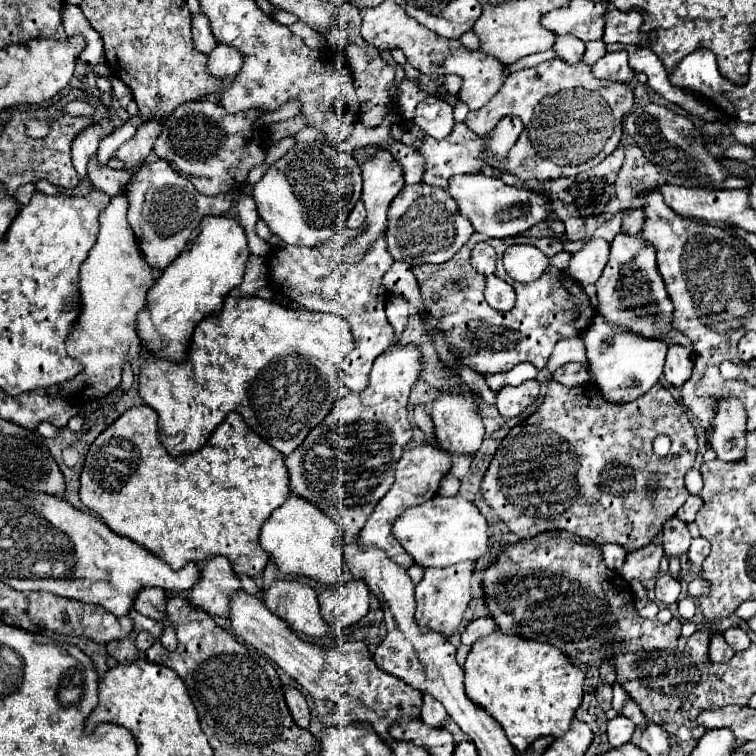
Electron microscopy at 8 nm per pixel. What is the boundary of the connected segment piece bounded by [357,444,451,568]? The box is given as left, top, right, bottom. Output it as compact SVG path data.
M419 444L419 446L405 446L401 458L395 464L395 482L391 486L391 490L377 502L373 514L369 516L369 520L365 522L363 530L359 532L359 546L361 548L381 548L387 552L387 556L397 562L403 568L409 568L415 564L415 560L411 558L411 554L407 554L407 550L399 544L399 540L395 540L395 536L391 534L393 522L411 506L419 506L423 502L427 502L429 498L433 498L437 494L439 488L439 480L441 476L451 468L451 458L445 450L433 446L433 444Z

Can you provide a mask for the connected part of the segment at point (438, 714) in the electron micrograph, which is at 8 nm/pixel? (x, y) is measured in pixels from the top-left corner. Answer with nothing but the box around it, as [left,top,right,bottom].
[421,694,451,728]

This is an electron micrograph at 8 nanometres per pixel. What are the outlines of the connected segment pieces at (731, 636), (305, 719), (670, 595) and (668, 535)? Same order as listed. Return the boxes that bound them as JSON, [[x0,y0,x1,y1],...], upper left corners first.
[[723,628,751,652],[285,684,309,728],[655,574,679,604],[661,518,691,556]]

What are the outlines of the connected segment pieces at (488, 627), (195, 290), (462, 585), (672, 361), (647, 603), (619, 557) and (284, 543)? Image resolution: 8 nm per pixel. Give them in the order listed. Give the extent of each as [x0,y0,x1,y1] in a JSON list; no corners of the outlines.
[[461,616,495,646],[139,216,251,360],[415,562,475,636],[667,344,693,386],[635,598,659,618],[601,544,627,570],[261,494,345,584]]

